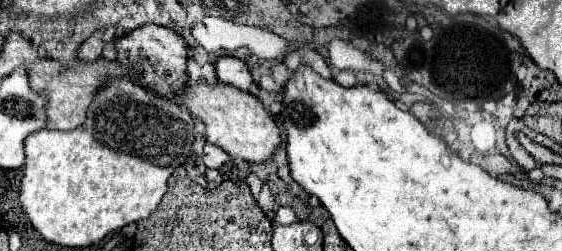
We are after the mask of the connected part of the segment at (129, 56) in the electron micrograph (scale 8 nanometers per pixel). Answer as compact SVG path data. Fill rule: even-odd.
M142 25L130 33L126 33L124 37L114 39L116 45L116 53L118 53L118 61L122 65L132 65L134 69L138 69L138 73L144 77L144 87L152 89L156 95L164 97L164 99L174 99L176 93L182 91L182 87L186 85L186 45L184 39L168 29L168 27L160 27L160 25Z

